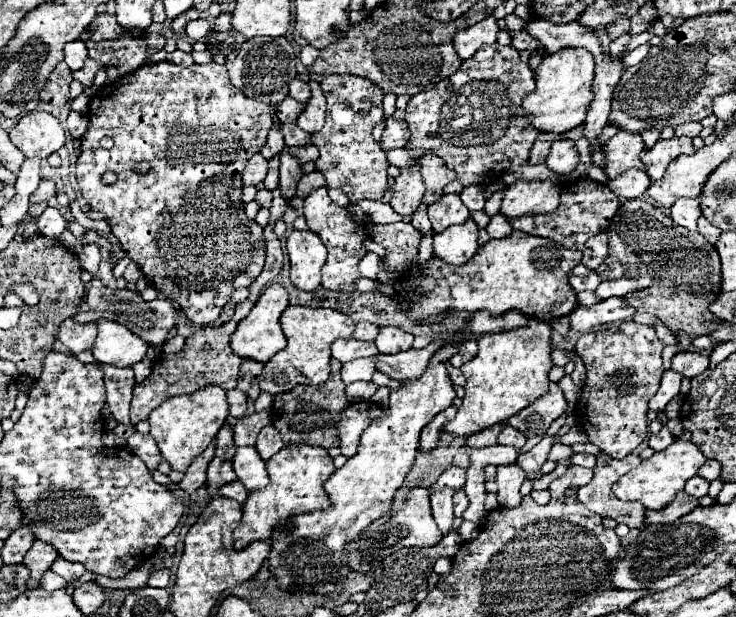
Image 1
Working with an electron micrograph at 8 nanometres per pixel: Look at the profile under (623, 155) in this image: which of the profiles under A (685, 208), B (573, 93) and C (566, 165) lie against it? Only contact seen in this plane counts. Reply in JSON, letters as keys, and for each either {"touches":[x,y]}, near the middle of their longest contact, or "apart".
{"A":"apart","B":"apart","C":"apart"}

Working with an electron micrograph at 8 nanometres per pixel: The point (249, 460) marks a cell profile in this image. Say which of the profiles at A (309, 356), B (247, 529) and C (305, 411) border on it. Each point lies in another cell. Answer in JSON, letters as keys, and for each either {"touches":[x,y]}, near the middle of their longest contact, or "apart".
{"A":"apart","B":{"touches":[268,479]},"C":"apart"}

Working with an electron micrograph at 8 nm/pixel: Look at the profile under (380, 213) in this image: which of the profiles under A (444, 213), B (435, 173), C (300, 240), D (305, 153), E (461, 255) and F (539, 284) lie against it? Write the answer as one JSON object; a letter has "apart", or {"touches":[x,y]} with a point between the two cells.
{"A":"apart","B":"apart","C":"apart","D":"apart","E":"apart","F":{"touches":[386,223]}}

